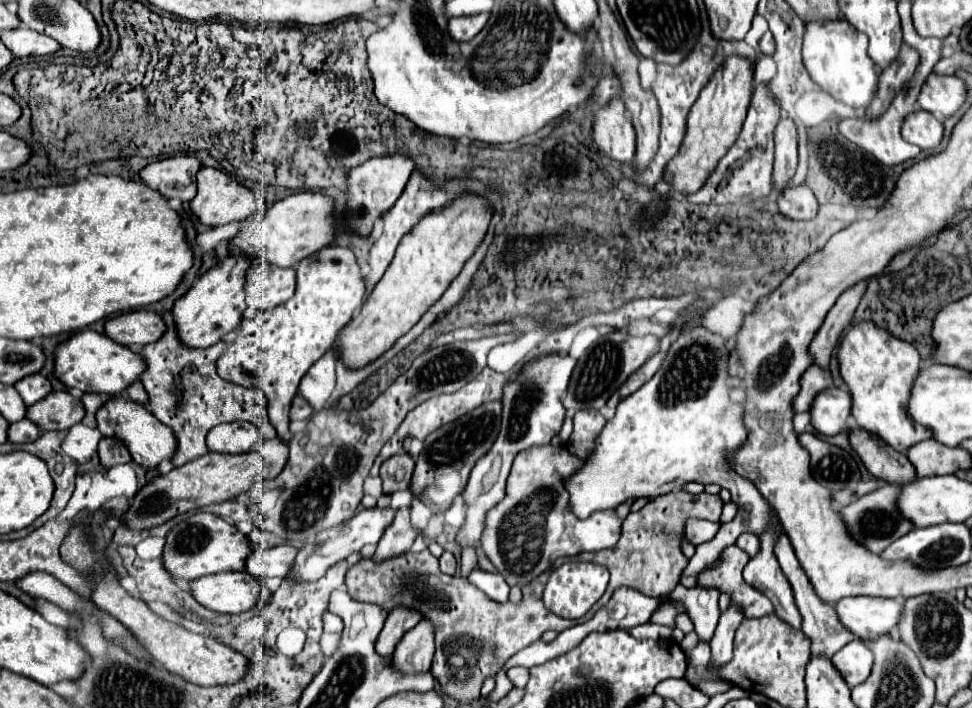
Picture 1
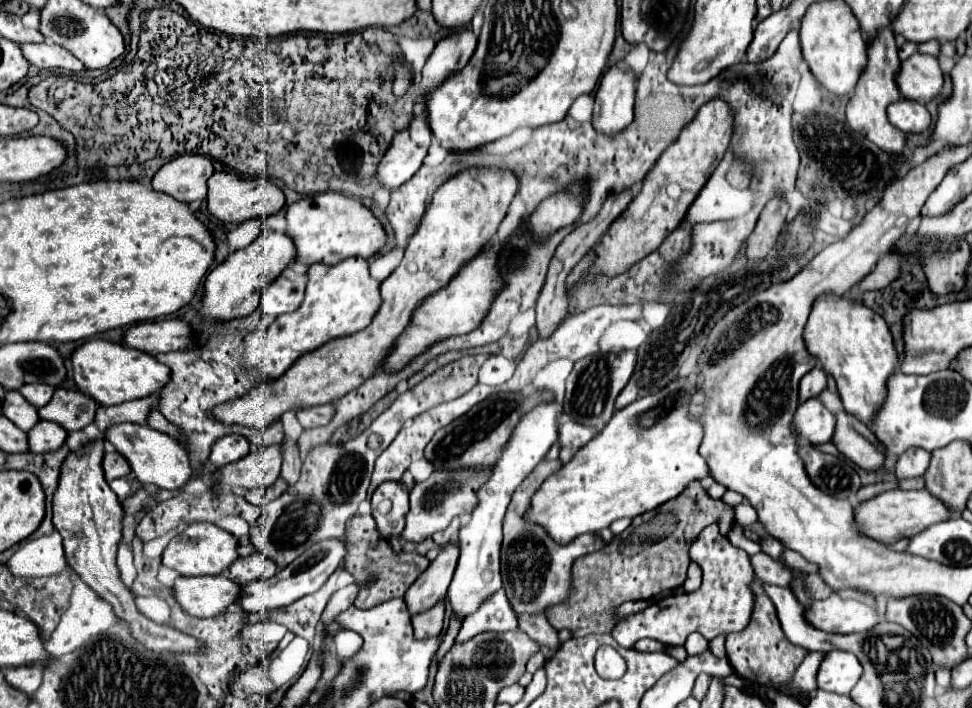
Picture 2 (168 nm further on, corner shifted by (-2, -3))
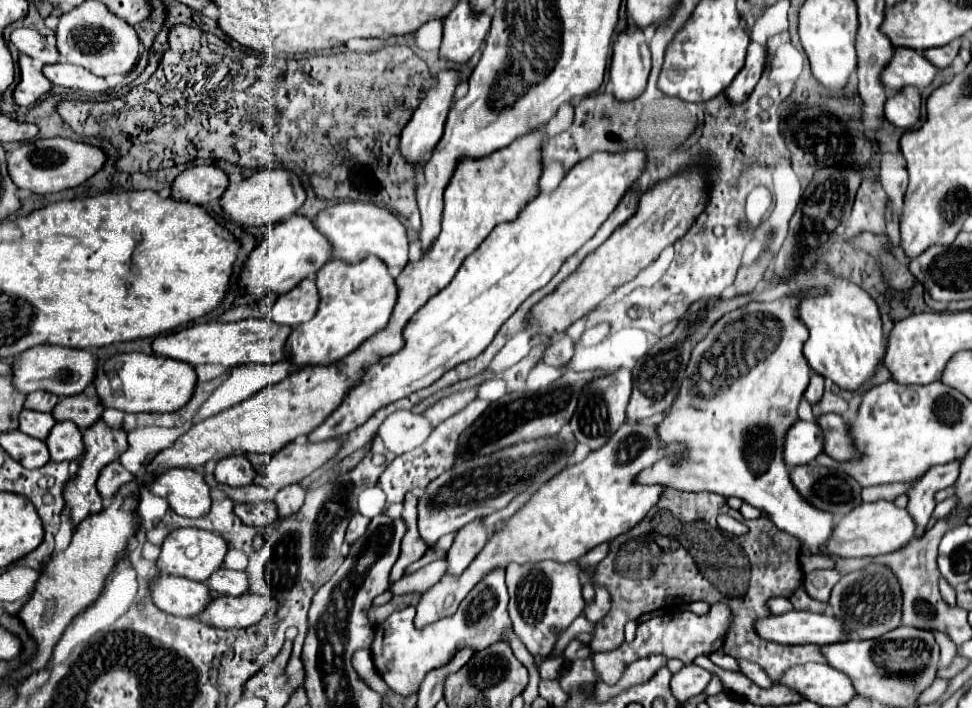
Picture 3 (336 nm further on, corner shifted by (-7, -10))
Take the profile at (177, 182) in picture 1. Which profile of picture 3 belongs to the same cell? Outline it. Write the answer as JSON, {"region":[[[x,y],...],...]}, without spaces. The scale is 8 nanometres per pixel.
{"region":[[[216,166],[186,168],[174,182],[170,198],[204,206],[222,196],[228,186],[228,176]]]}

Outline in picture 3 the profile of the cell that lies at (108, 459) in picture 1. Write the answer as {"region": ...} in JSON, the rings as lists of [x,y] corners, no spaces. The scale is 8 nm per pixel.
{"region":[[[118,460],[116,462],[110,462],[108,466],[104,466],[104,470],[100,472],[100,478],[98,478],[98,490],[100,490],[100,496],[104,500],[112,498],[124,484],[132,482],[134,480],[134,474],[130,474]]]}

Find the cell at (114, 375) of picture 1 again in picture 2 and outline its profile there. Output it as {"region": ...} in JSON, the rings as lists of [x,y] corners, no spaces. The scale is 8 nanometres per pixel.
{"region":[[[91,339],[83,343],[71,357],[73,379],[77,387],[91,395],[99,405],[119,405],[125,401],[149,397],[165,387],[169,379],[169,367],[159,363],[153,355],[141,353],[139,349],[123,347],[119,343],[109,343],[103,339]]]}

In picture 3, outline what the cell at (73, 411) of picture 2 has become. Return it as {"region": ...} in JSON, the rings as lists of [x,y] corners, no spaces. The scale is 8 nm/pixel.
{"region":[[[76,394],[76,396],[60,398],[52,410],[52,416],[56,418],[56,422],[70,420],[80,430],[86,430],[100,418],[102,410],[104,410],[104,406],[100,404],[98,398],[88,398],[86,394]]]}

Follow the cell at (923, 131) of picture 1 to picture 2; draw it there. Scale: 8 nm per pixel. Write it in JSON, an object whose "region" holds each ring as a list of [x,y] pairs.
{"region":[[[903,97],[899,103],[891,103],[891,107],[887,107],[887,115],[889,121],[903,133],[921,133],[931,125],[929,111],[921,103]]]}

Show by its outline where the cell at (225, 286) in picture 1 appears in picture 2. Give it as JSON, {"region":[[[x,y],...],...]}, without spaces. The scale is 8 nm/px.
{"region":[[[263,231],[251,245],[231,253],[221,265],[217,265],[205,281],[205,297],[201,315],[213,321],[229,321],[235,317],[245,317],[259,307],[259,297],[263,287],[277,279],[285,267],[295,261],[295,243],[287,233]]]}

